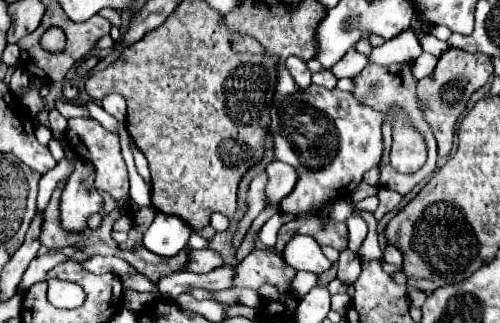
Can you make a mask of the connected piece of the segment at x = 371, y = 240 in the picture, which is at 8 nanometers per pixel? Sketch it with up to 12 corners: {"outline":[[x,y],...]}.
{"outline":[[360,212],[368,233],[358,251],[364,261],[382,258],[376,220]]}

